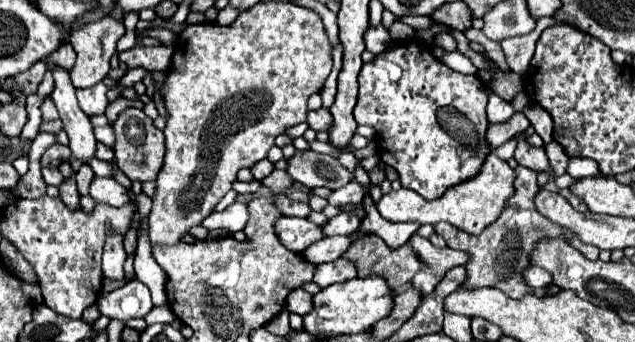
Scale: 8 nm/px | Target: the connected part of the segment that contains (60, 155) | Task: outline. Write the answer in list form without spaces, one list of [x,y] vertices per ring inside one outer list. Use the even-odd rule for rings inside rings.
[[[56,144],[56,146],[50,146],[44,152],[42,166],[60,166],[66,160],[70,160],[70,148],[68,146],[62,146],[62,144]]]

